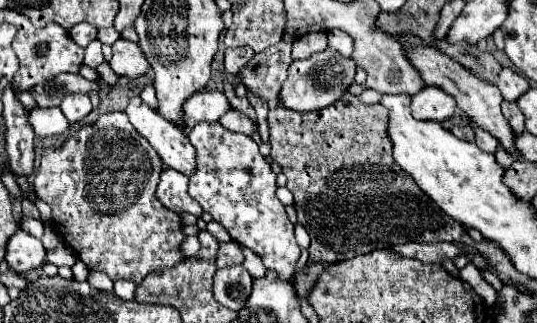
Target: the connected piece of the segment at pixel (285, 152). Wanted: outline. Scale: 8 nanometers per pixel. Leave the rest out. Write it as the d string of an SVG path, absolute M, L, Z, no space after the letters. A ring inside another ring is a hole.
M343 95L339 103L325 107L323 111L287 111L287 107L273 107L269 111L271 129L271 159L281 165L287 177L287 189L295 195L297 219L311 235L309 253L311 259L343 261L375 249L385 249L397 243L433 243L453 241L467 247L477 243L467 235L465 227L441 211L415 181L395 163L391 155L391 143L387 139L387 109L381 105L365 105L355 95Z

